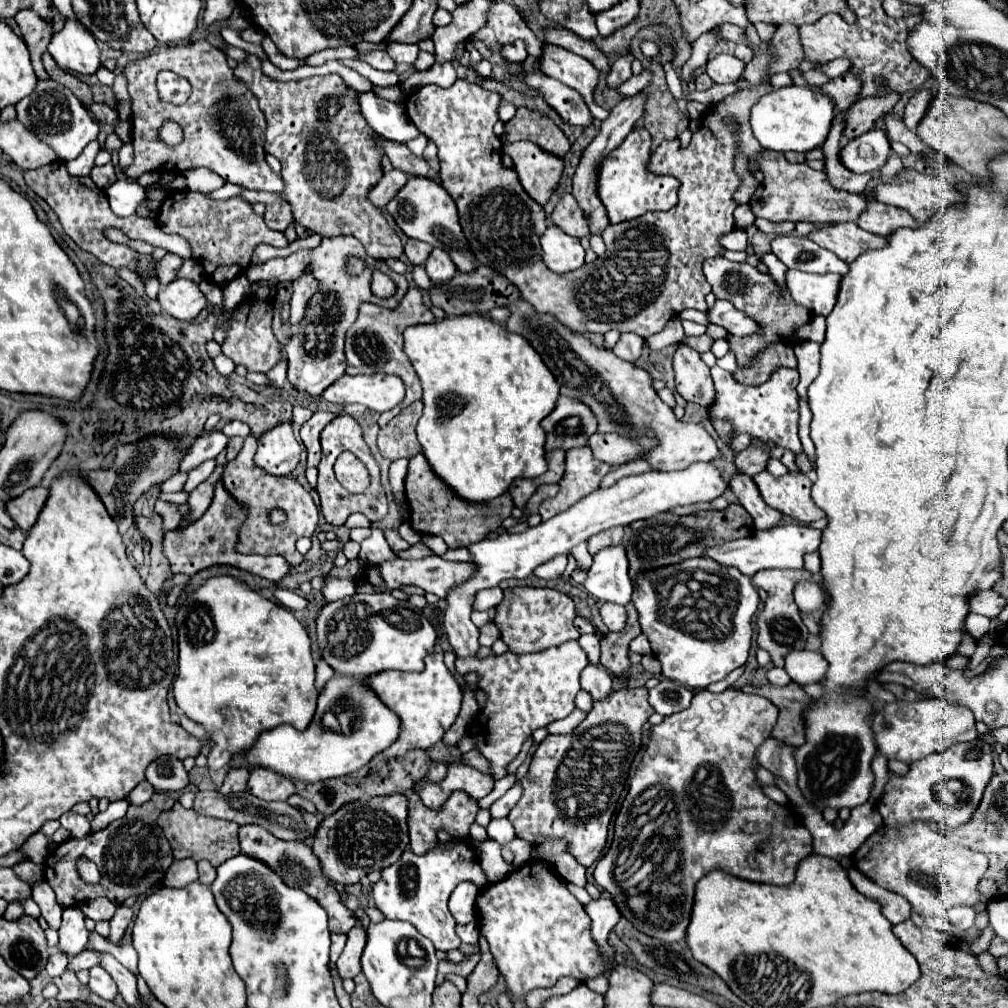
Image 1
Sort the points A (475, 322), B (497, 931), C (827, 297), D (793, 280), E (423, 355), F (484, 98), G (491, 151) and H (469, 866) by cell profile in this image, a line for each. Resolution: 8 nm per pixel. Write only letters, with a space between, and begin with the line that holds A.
A E
B
C D
F G
H

